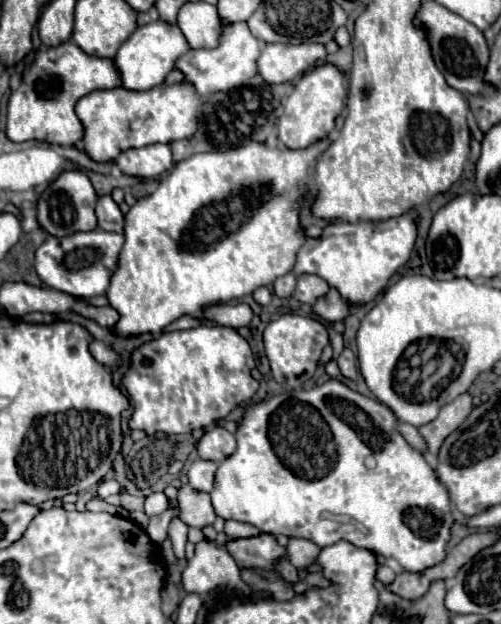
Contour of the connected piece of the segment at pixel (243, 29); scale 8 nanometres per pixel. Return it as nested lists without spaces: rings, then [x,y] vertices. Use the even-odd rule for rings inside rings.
[[[246,22],[230,24],[220,32],[220,42],[216,48],[188,50],[184,56],[176,60],[176,70],[184,74],[184,80],[190,82],[200,96],[212,92],[226,92],[236,86],[242,86],[256,74],[256,58],[258,58],[258,40],[250,34]]]

